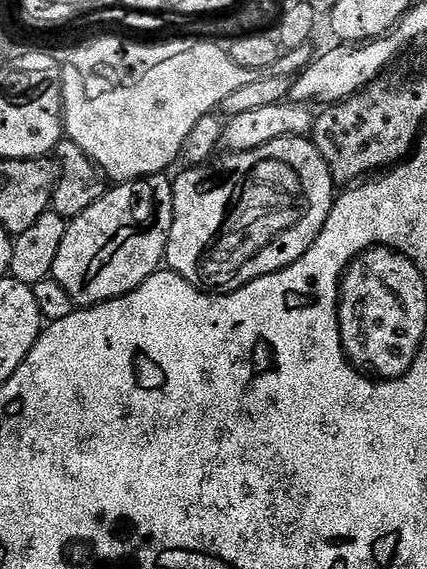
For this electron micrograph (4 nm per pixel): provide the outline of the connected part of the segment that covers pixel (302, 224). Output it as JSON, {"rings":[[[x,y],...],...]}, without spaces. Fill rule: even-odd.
{"rings":[[[284,137],[272,140],[262,147],[252,148],[251,151],[226,152],[221,157],[209,164],[183,169],[183,174],[179,178],[173,179],[174,219],[172,220],[164,259],[165,265],[169,269],[175,270],[181,278],[207,292],[233,292],[239,290],[241,286],[247,286],[249,282],[264,277],[265,274],[275,274],[278,270],[291,266],[297,258],[304,256],[304,252],[308,252],[308,248],[314,243],[316,236],[320,236],[320,232],[332,212],[336,197],[336,183],[330,175],[328,164],[324,160],[324,156],[320,156],[320,152],[309,137]]]}

